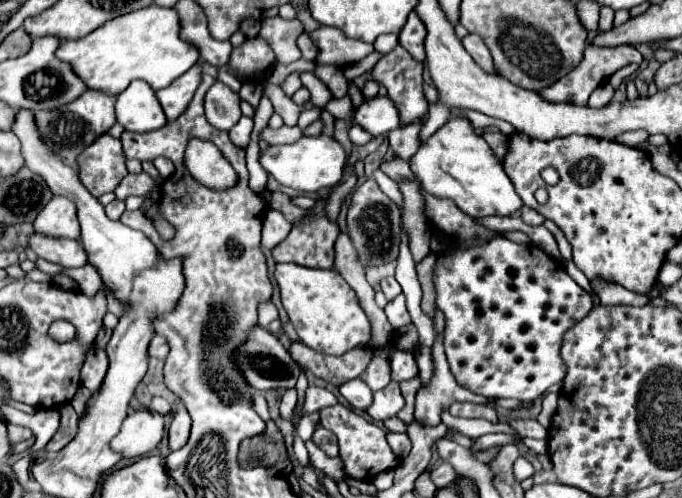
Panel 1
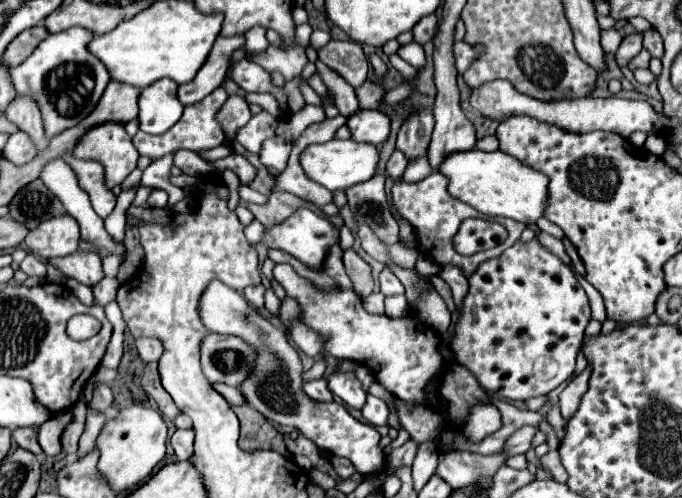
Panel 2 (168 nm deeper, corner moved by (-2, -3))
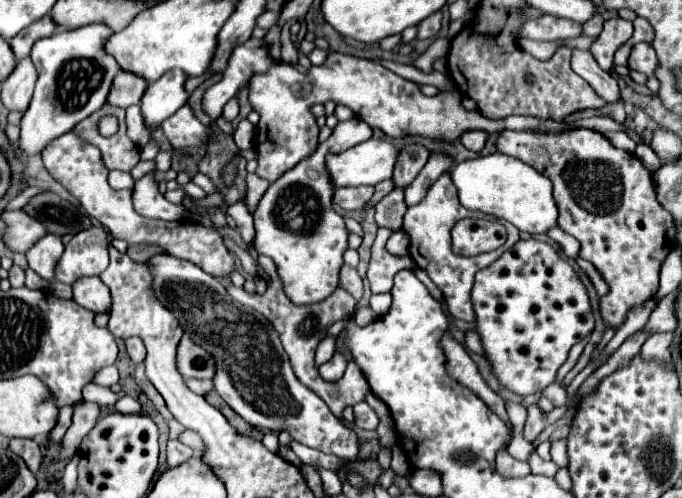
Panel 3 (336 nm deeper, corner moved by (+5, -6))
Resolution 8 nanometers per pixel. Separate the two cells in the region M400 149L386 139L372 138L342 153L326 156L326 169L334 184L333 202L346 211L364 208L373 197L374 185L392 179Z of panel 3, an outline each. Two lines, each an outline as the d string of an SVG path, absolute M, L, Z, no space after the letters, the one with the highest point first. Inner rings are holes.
M372 138L342 153L326 156L326 169L333 181L334 188L377 185L381 181L392 179L400 149L386 139Z
M374 186L334 188L333 202L346 211L364 208L373 197Z

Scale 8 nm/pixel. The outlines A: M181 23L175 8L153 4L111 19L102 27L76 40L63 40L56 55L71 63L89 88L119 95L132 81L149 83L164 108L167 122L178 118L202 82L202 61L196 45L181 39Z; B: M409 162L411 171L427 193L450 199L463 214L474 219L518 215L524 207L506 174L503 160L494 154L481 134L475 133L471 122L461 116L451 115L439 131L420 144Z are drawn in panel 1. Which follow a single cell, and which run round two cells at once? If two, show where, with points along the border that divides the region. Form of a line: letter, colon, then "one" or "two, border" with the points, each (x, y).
A: two, border (200, 61), (197, 61), (169, 84), (157, 91)
B: one

